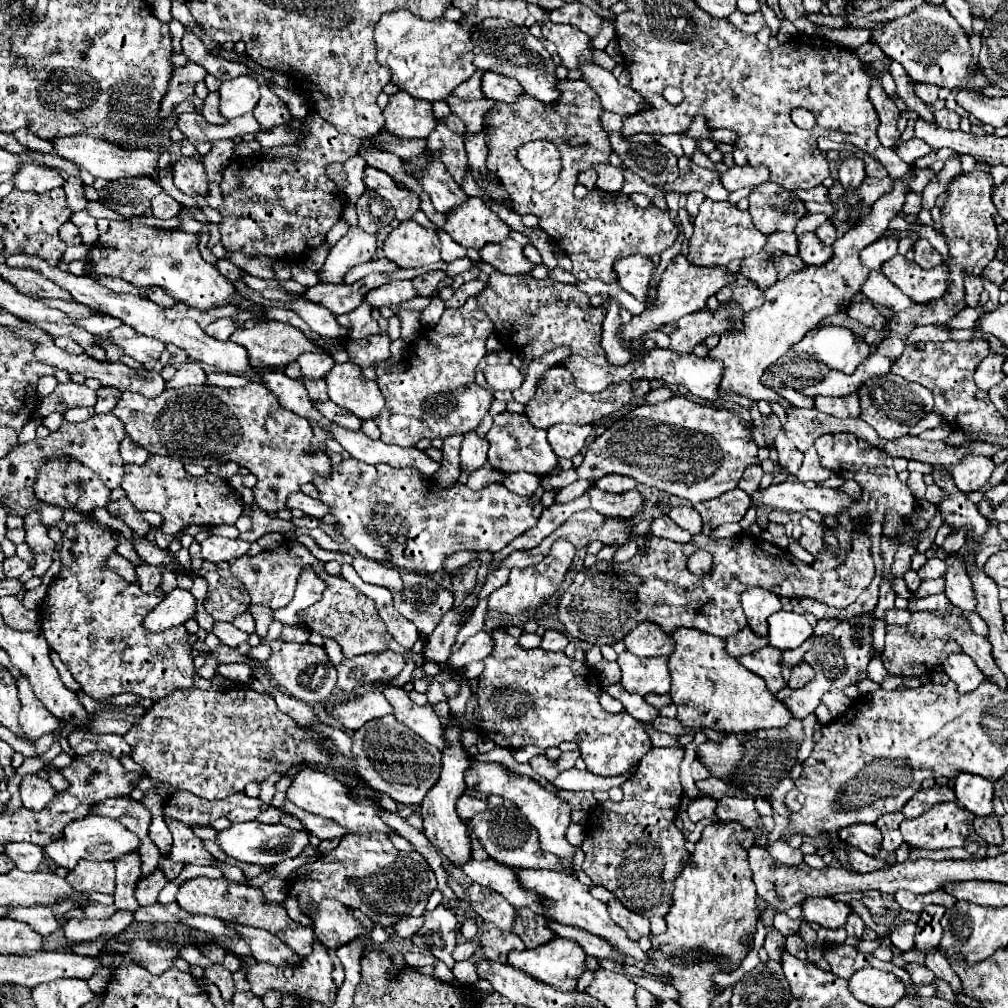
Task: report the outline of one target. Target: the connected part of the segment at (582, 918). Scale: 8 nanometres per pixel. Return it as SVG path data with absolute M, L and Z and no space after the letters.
M512 868L516 872L516 878L520 880L522 888L532 890L542 906L544 906L544 914L560 924L568 924L568 926L578 926L590 934L596 934L604 940L608 940L614 948L618 948L624 954L630 954L642 962L646 962L646 954L640 950L640 946L636 942L630 942L628 936L624 936L624 930L620 926L614 924L614 920L608 916L608 906L602 900L596 900L590 894L590 886L582 884L578 878L574 876L566 876L560 872L552 872L552 870L532 870L532 868Z

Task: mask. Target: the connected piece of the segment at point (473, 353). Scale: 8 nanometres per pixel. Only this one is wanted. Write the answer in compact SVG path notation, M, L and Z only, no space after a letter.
M468 298L462 308L446 308L440 322L432 328L424 328L414 342L408 344L408 356L406 356L406 368L402 372L382 374L378 376L378 386L386 398L386 408L380 412L380 416L374 418L382 432L382 442L396 444L400 448L412 448L422 438L448 438L454 434L464 434L468 430L474 430L482 418L488 414L494 394L480 384L476 384L474 374L478 362L486 356L486 340L492 334L492 322L480 308L476 308L476 298Z

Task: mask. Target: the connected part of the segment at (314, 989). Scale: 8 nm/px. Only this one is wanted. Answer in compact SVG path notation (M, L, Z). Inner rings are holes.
M314 940L312 944L312 954L304 956L298 964L284 964L284 966L272 966L266 962L256 962L252 966L246 968L246 980L250 984L250 992L256 996L264 996L268 988L276 988L282 992L290 992L290 994L298 994L302 998L312 998L314 1002L322 1002L326 1006L334 1004L338 986L332 978L332 970L334 970L334 962L330 958L330 952L324 944L320 944L320 940Z

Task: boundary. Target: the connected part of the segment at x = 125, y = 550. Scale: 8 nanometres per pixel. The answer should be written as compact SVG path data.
M120 534L118 537L118 546L116 548L116 552L128 559L130 562L134 563L134 565L144 564L144 562L135 552L133 545L130 544L122 534Z

